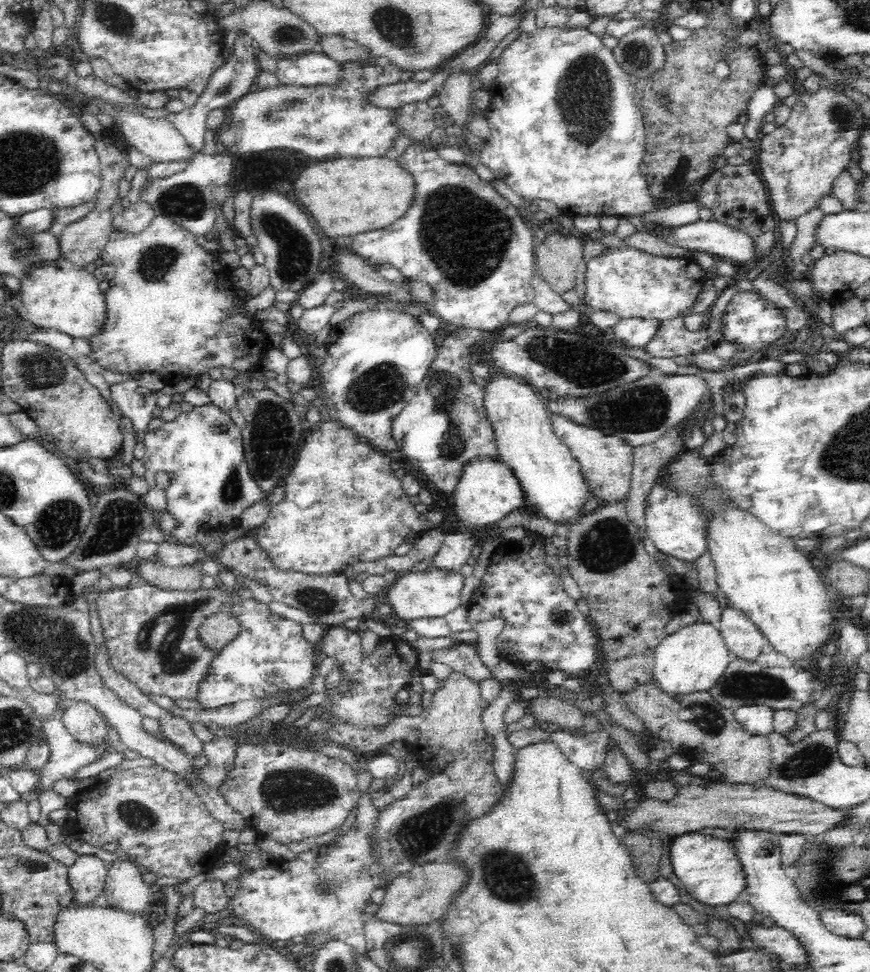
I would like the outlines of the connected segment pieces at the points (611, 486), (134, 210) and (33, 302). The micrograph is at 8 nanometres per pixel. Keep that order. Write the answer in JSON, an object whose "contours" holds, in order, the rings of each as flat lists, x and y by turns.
{"contours":[[[552,414,552,432,556,438,568,448,568,452,574,456,574,460,580,466,582,480,588,488,588,494,592,498,602,500,604,506,620,504,626,500,630,488,632,488,632,476,634,476,634,446,628,444,626,438,620,436,606,436,600,430,578,426,564,416]],[[138,202,138,204,132,204,130,208,124,208,120,214,112,216,112,222,110,222,110,230,112,234,140,234,144,232,152,220,154,220,154,212,148,204,144,202]],[[64,258,58,266,38,268,32,272,32,278,22,280,20,298,24,310,24,322,34,324,36,328,54,330,58,334,68,334,74,340,92,342,100,336,108,324,108,304,106,294,100,290,100,280,86,270,78,270,68,264]]]}

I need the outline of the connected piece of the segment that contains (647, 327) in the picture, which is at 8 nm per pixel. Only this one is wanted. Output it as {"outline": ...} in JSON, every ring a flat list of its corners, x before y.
{"outline":[[622,318,612,326,612,332,618,340,622,340,630,348,642,348,654,332,660,328,662,322,658,320,630,320]]}

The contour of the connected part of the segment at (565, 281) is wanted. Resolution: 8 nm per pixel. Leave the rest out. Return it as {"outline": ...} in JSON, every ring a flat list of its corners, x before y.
{"outline":[[558,232,544,236,536,250,536,264,554,294,562,296,576,286,576,270,584,262,582,252,584,242,580,238]]}

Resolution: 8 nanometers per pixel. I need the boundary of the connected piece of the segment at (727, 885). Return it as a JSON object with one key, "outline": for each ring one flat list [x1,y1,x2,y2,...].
{"outline":[[684,834,668,842,670,860,678,882,688,890,692,898,708,906,722,906,734,900,742,900,748,886,748,878,742,862,738,860,732,844,728,840,710,836,710,834]]}

